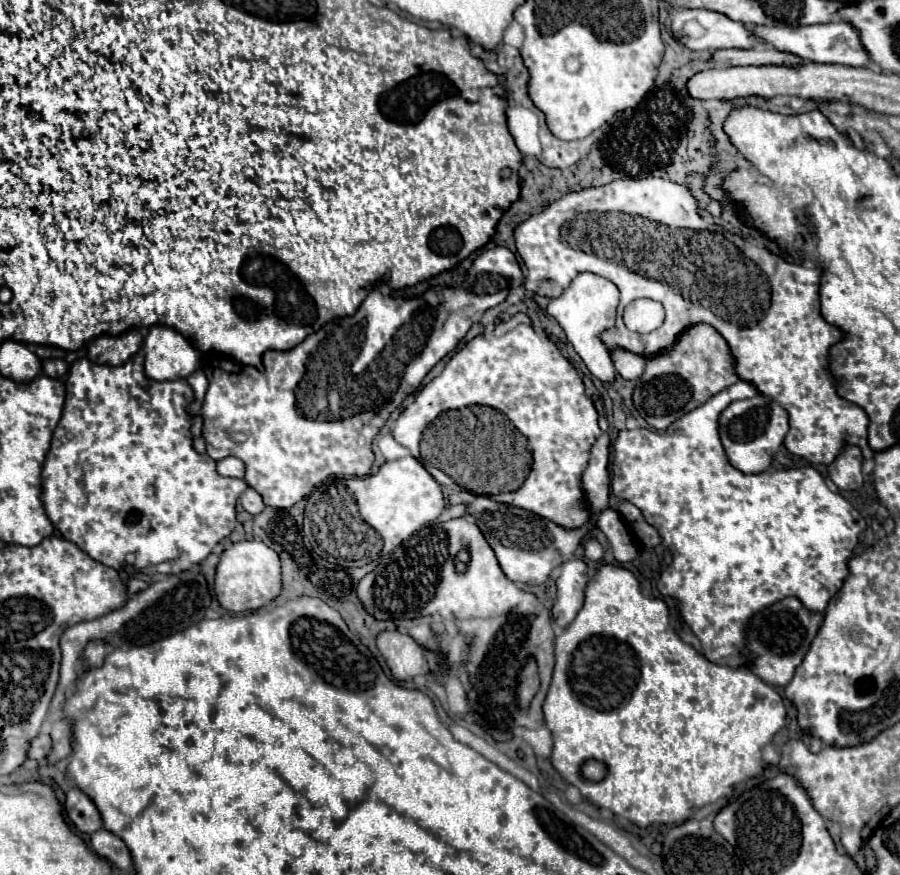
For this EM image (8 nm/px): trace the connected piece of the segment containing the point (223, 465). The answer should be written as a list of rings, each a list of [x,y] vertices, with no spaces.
[[[223,458],[217,462],[217,472],[221,476],[233,476],[233,478],[243,478],[245,476],[245,464],[239,458]]]

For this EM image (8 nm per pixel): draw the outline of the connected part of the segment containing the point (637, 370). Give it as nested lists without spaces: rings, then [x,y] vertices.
[[[615,348],[611,350],[611,360],[613,360],[613,366],[615,370],[621,374],[625,380],[637,380],[643,370],[645,370],[645,356],[641,354],[635,354],[635,352],[629,352],[625,348]]]

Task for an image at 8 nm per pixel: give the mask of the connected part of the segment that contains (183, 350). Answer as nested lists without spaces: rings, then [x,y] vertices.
[[[153,326],[143,350],[145,374],[159,382],[187,378],[199,368],[199,352],[183,334],[169,326]]]

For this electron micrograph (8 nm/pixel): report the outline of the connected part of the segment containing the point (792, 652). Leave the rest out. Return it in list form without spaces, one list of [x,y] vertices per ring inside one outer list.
[[[783,598],[771,608],[757,612],[747,624],[745,648],[741,650],[747,668],[769,684],[785,686],[793,678],[795,668],[803,662],[811,642],[823,624],[823,618],[823,612],[807,610],[797,598]]]

